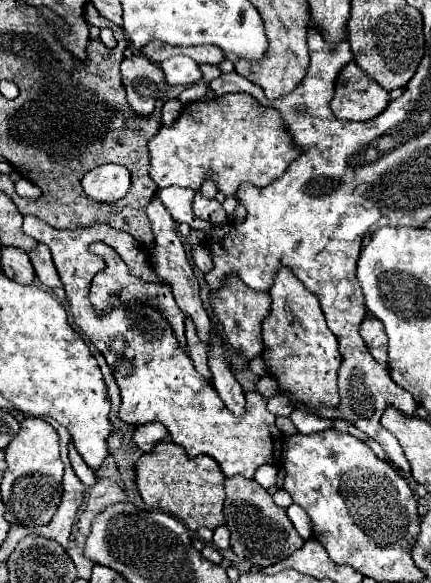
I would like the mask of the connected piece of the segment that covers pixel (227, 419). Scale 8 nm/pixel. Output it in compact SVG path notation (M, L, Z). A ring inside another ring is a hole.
M26 216L24 218L22 230L28 236L32 236L36 242L42 242L42 244L46 244L50 248L52 260L56 264L56 270L60 274L60 280L64 284L64 290L66 290L66 296L68 296L68 302L70 302L68 314L70 314L74 326L78 326L80 330L84 330L84 334L88 336L88 340L106 358L106 362L108 362L108 366L110 366L110 370L112 370L112 374L116 378L116 384L120 388L120 394L122 394L120 418L126 424L140 426L140 424L148 424L148 422L154 422L154 420L156 422L162 422L166 426L166 430L170 432L172 440L176 444L180 444L190 458L200 456L200 454L212 456L220 464L220 470L224 472L226 478L228 476L236 476L236 474L242 474L244 478L252 478L258 466L262 466L262 464L278 464L278 460L280 460L280 448L282 448L280 446L280 430L274 426L274 414L268 414L266 402L264 402L264 398L260 394L248 392L246 394L246 400L248 400L246 414L242 418L236 418L234 414L230 414L230 410L226 410L226 406L220 400L218 392L194 370L192 362L188 360L188 354L178 346L178 340L174 338L174 334L170 330L170 324L164 318L160 318L160 314L154 308L134 304L132 310L112 310L104 318L100 318L100 316L94 314L94 310L92 310L89 302L89 289L92 276L96 272L100 272L104 268L104 264L98 262L98 256L90 254L88 246L92 242L102 240L102 242L110 244L124 258L124 262L128 264L132 275L146 281L166 284L164 280L156 276L150 262L150 255L142 244L140 245L130 234L120 232L120 230L114 230L112 226L90 226L90 228L80 228L80 230L66 232L66 230L50 228L46 222L42 222L38 218L32 218L32 216Z

